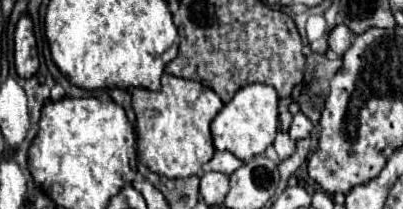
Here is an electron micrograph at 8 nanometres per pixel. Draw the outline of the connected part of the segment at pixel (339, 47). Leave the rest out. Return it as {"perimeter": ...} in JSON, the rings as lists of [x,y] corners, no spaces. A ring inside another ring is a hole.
{"perimeter":[[[337,25],[331,29],[329,33],[329,49],[335,53],[335,55],[343,55],[353,43],[353,33],[345,27],[345,25]]]}

